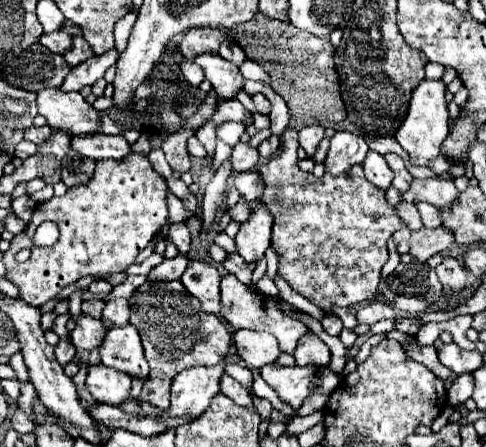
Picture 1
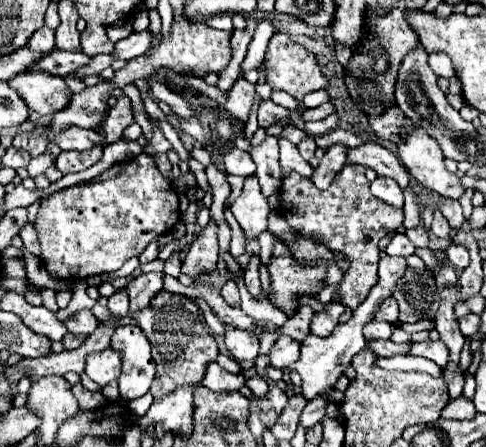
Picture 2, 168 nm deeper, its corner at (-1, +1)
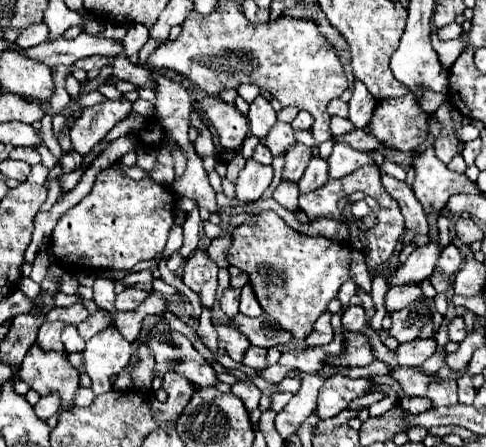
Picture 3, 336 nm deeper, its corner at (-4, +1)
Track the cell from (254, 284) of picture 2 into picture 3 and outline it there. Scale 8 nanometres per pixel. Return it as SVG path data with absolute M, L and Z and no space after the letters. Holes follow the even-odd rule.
M244 285L242 287L242 299L240 299L240 313L246 315L246 317L258 317L262 315L262 307L254 295L254 289L252 285Z

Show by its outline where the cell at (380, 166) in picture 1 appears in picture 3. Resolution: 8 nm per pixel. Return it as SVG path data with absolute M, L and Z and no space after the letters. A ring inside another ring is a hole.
M382 175L382 185L392 195L392 199L398 201L400 211L406 219L406 229L416 229L420 235L426 235L428 233L428 217L424 213L424 207L412 193L412 189L404 181L398 181L388 175Z

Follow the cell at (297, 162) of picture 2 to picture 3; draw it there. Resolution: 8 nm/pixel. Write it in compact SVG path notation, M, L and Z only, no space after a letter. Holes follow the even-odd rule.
M282 181L272 195L282 207L290 209L290 211L298 211L298 185L290 183L290 181Z

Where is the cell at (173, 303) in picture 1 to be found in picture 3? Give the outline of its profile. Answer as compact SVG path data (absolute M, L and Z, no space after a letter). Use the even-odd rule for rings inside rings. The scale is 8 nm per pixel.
M174 369L160 373L158 377L162 379L162 389L168 393L168 399L166 403L152 403L150 409L156 423L170 423L170 419L178 419L178 415L184 411L186 403L194 393L194 383Z

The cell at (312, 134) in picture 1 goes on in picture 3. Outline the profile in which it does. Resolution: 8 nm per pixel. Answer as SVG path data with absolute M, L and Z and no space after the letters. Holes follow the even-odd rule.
M294 143L288 151L286 151L286 165L284 165L284 173L282 179L288 181L298 181L304 173L304 169L308 167L312 159L312 149L302 145L302 143Z

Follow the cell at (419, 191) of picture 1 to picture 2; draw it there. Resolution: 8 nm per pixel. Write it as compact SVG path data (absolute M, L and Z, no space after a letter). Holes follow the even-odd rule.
M441 199L439 211L447 217L451 229L459 229L459 227L463 225L463 221L465 221L463 211L461 211L461 205L459 205L459 201L455 201L455 199Z

